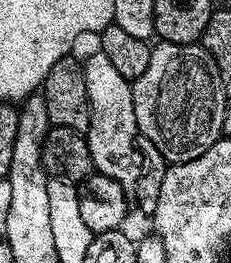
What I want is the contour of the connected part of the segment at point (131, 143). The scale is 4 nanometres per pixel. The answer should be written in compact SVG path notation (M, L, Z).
M93 51L89 58L84 58L85 82L87 83L87 99L91 119L87 140L94 170L119 183L127 191L137 188L141 180L143 162L137 148L137 120L135 119L135 103L133 102L133 86L111 64L111 59L99 51Z

